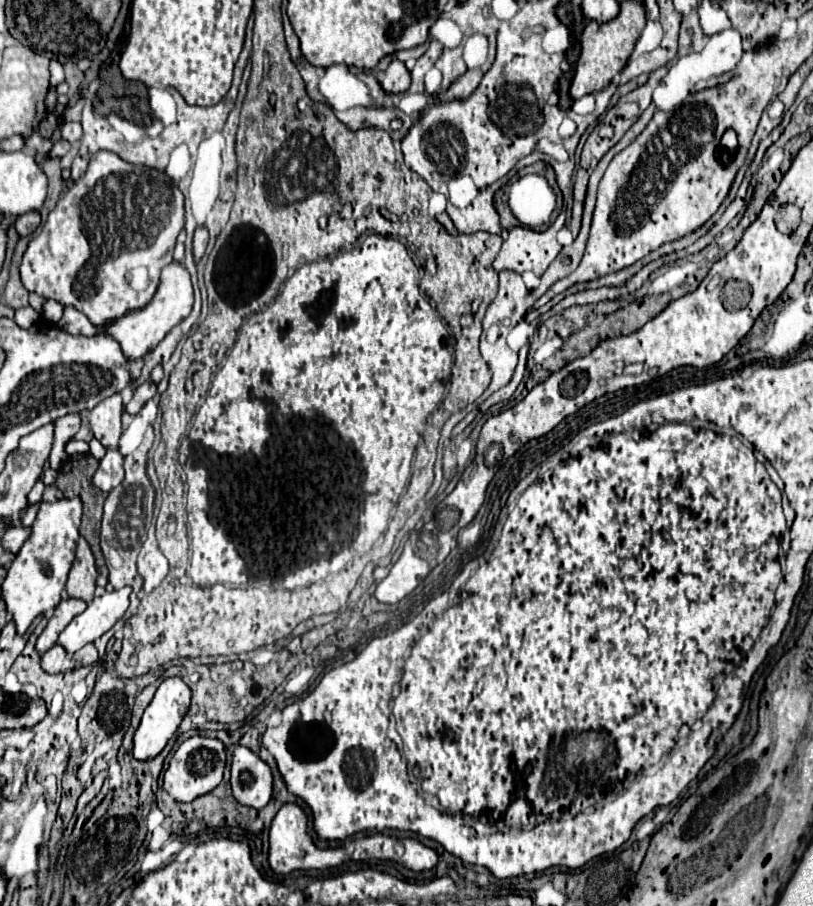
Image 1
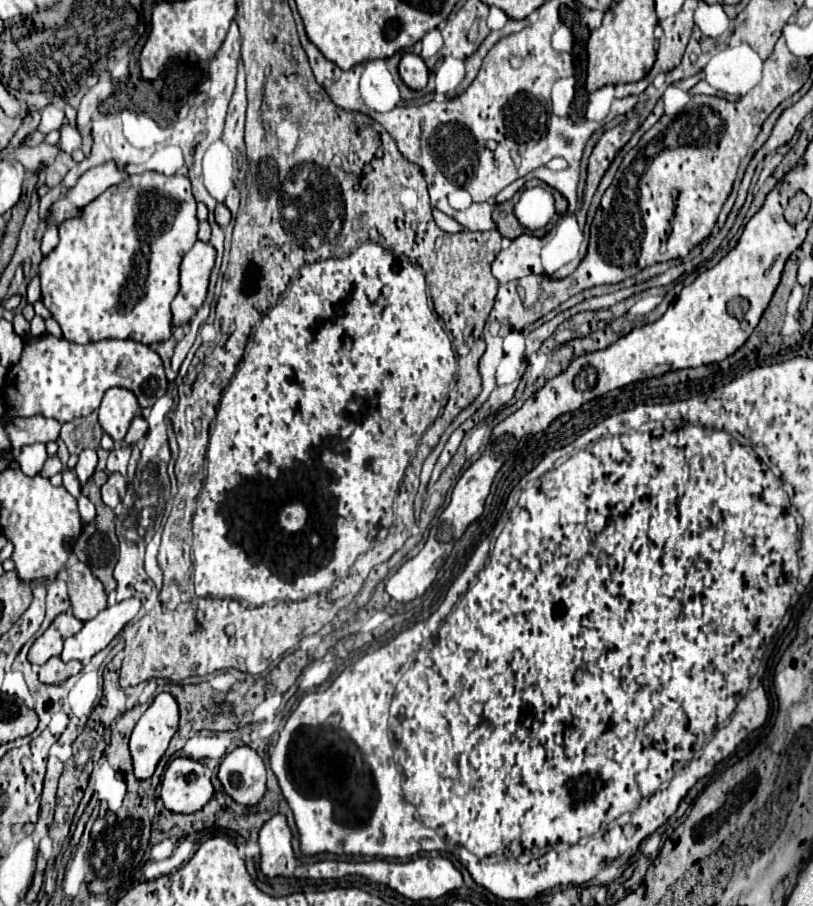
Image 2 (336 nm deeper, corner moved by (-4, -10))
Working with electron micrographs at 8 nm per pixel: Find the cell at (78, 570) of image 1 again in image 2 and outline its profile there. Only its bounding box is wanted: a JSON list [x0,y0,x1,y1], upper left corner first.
[68,561,106,621]

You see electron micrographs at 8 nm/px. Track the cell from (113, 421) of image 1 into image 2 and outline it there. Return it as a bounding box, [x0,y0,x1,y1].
[98,387,138,441]

